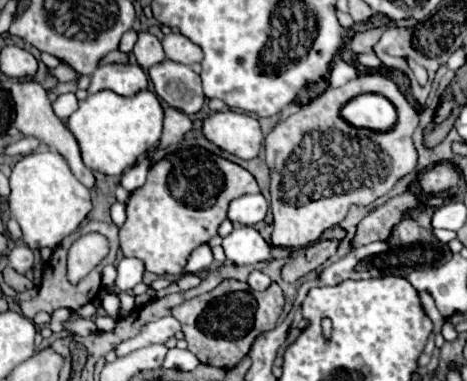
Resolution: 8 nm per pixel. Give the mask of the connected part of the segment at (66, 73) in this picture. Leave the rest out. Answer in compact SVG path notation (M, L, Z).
M59 63L55 69L49 69L49 75L53 75L55 79L77 79L77 71L67 63Z

